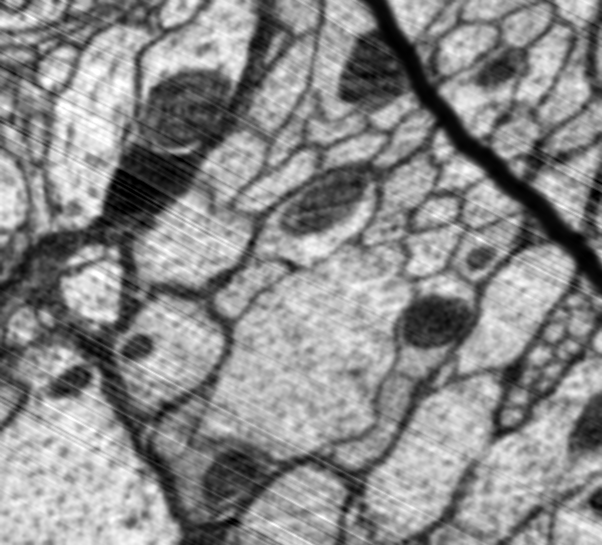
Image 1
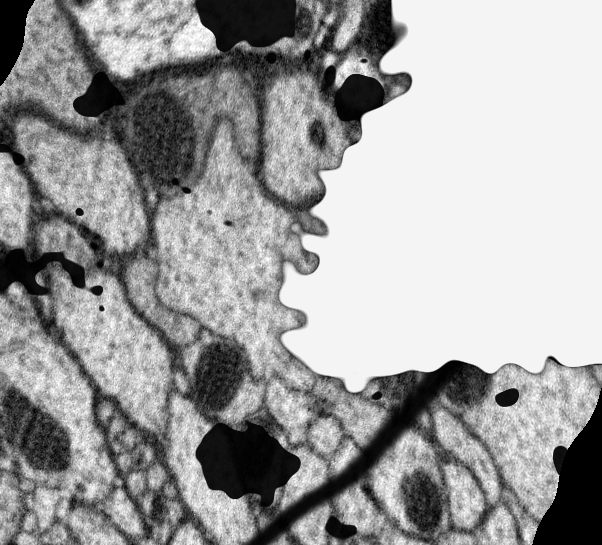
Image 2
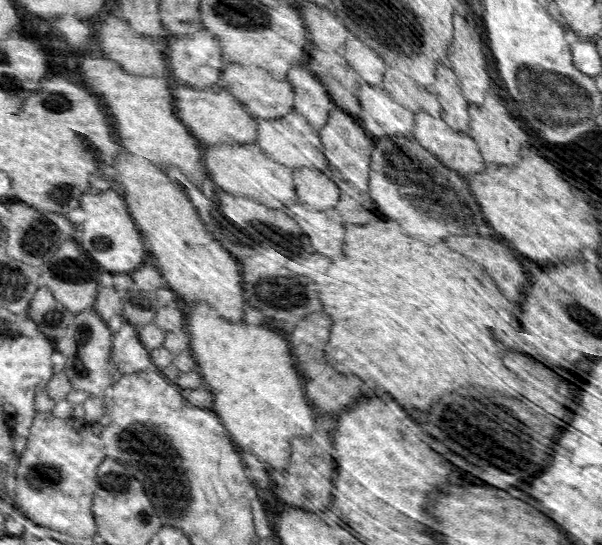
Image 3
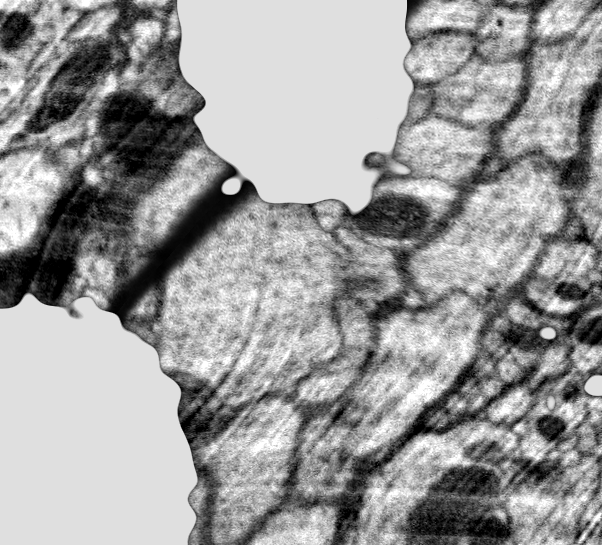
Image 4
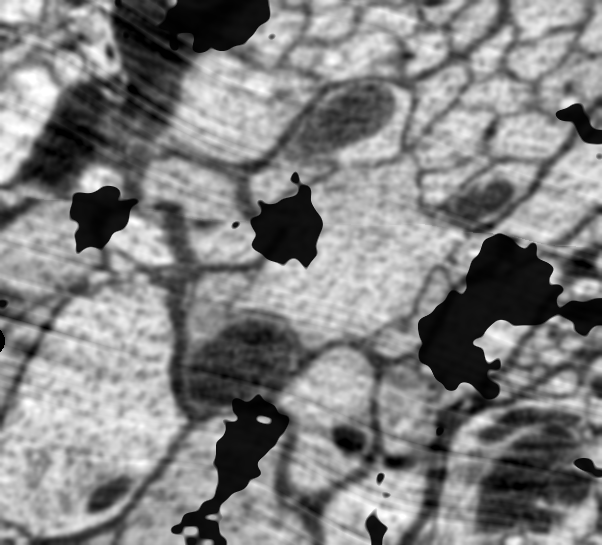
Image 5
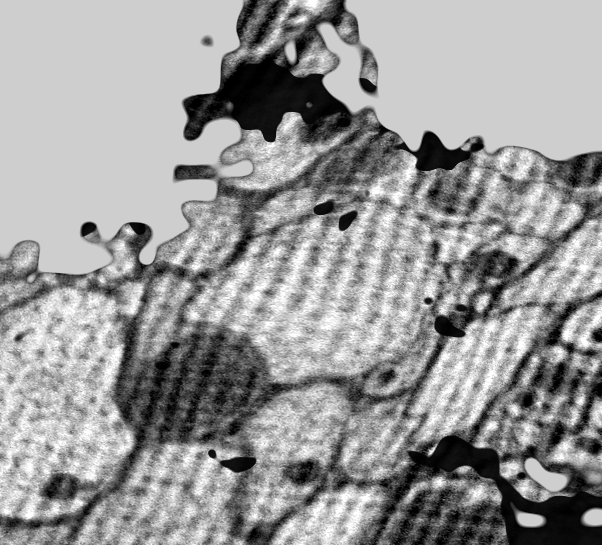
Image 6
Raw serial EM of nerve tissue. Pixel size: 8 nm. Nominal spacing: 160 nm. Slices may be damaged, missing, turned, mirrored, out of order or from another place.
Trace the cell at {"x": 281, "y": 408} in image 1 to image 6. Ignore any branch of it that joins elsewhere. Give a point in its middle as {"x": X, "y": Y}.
{"x": 331, "y": 293}

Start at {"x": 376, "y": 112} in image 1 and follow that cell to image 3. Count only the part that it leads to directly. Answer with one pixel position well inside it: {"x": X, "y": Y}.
{"x": 367, "y": 65}

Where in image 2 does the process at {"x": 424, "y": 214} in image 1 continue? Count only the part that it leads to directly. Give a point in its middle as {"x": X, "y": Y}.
{"x": 325, "y": 435}

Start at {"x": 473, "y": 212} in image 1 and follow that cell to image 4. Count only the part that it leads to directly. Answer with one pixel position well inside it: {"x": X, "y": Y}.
{"x": 442, "y": 149}

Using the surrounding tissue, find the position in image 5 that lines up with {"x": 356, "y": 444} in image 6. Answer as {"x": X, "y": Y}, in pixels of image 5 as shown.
{"x": 400, "y": 392}

